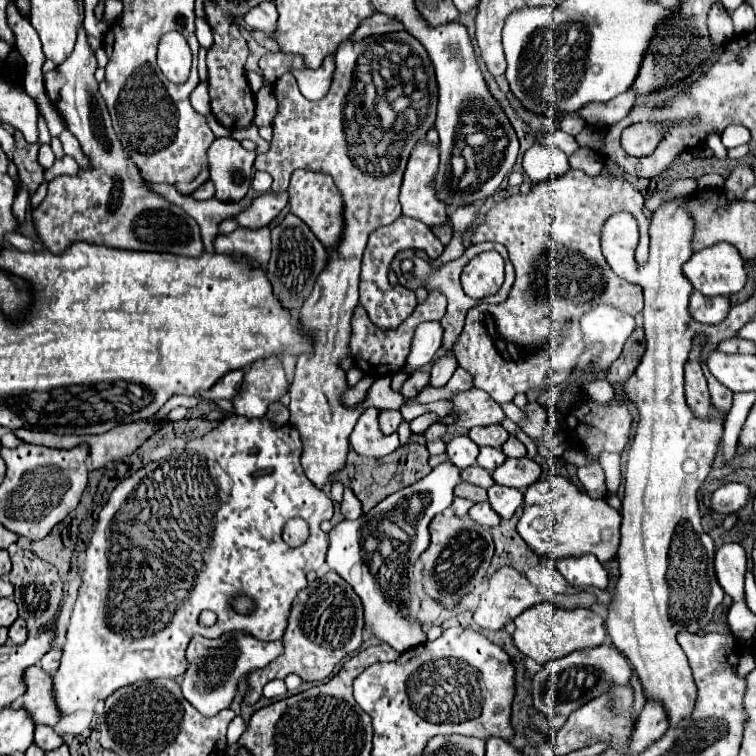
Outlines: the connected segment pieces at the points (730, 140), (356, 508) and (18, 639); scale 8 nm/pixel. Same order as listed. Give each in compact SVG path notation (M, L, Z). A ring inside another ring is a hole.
M730 125L722 131L722 143L726 149L734 149L750 141L750 131L744 125Z
M350 489L344 491L342 515L344 515L344 519L358 519L362 515L362 505L360 505L360 501L354 497L354 493Z
M20 617L12 623L12 627L10 627L10 643L14 643L14 645L22 645L24 641L26 641L26 621L22 621Z

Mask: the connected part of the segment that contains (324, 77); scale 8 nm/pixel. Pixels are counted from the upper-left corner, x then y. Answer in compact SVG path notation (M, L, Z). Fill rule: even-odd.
M328 57L318 71L290 69L290 73L300 83L300 93L306 99L310 99L310 101L318 101L318 99L322 99L326 95L326 91L330 87L330 75L332 75L332 71L334 71L334 59L332 57Z

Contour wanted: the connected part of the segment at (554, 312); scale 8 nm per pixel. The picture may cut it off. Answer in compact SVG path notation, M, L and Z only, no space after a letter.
M570 169L570 171L566 171L564 175L560 175L560 177L556 177L556 179L550 179L550 181L542 181L542 183L532 185L532 189L530 189L528 195L522 195L522 193L510 195L508 199L500 201L498 205L494 205L494 207L486 213L486 219L474 229L474 233L472 233L472 237L470 237L470 243L482 243L482 241L498 241L498 243L502 243L502 245L508 249L510 261L512 261L512 265L514 265L514 269L516 269L516 281L514 281L512 291L510 291L510 295L508 295L508 299L506 299L504 303L500 303L500 305L480 303L480 305L472 307L472 309L468 311L468 315L466 315L466 325L464 325L462 333L460 333L460 337L456 339L454 355L456 355L456 359L458 359L458 365L460 365L462 369L466 369L466 371L472 375L474 387L476 387L476 389L486 391L494 401L504 403L504 401L512 401L516 393L526 393L526 391L530 391L530 389L548 389L548 387L552 387L552 385L564 385L564 381L568 381L570 375L574 373L576 363L578 363L578 357L580 357L582 351L584 351L584 339L582 339L582 333L580 333L580 317L582 317L586 311L590 311L592 307L602 305L602 303L604 303L604 305L612 305L612 307L616 307L616 309L620 309L620 311L624 311L624 313L628 313L628 315L636 315L636 313L642 311L642 307L644 307L644 301L642 301L642 287L640 287L640 285L634 285L634 283L628 283L626 279L620 279L618 275L614 275L614 271L608 267L608 263L606 263L606 259L602 257L602 251L600 251L600 229L602 229L602 225L606 223L606 219L608 219L610 215L620 213L620 211L628 211L630 215L636 217L638 227L640 227L642 231L646 231L646 245L648 245L648 219L644 217L642 207L644 207L644 197L642 197L642 193L640 193L636 187L632 187L632 183L630 183L628 179L624 179L624 177L614 177L614 175L610 175L610 173L600 173L600 175L596 175L596 177L590 177L590 175L582 173L582 171Z

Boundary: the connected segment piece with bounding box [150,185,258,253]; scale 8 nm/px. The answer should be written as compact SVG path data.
M150 185L156 193L160 193L162 197L174 201L178 207L182 207L190 217L194 217L202 229L202 239L204 239L204 249L208 253L216 253L214 251L214 239L220 235L218 233L218 223L226 221L226 219L234 219L234 215L240 215L240 211L244 207L248 207L254 197L258 197L256 191L250 191L242 201L238 203L222 203L218 199L210 199L210 201L196 201L192 195L182 195L178 193L174 187L170 185Z

